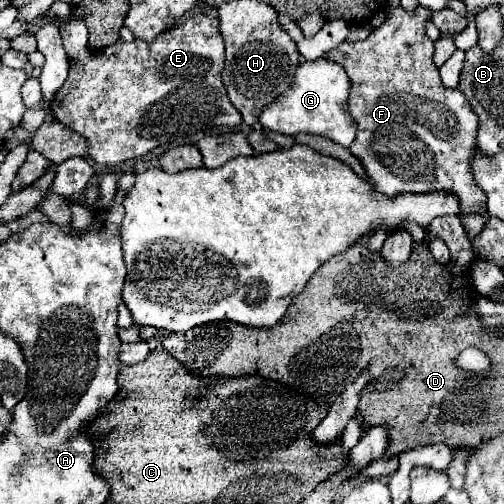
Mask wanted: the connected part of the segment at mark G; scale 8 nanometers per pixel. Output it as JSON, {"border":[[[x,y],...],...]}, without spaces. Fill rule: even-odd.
{"border":[[[325,58],[303,62],[295,72],[295,80],[291,88],[261,110],[259,124],[263,126],[263,130],[291,134],[291,136],[299,132],[321,134],[349,148],[357,132],[357,122],[351,118],[345,102],[349,96],[349,88],[351,88],[351,82],[339,64]]]}

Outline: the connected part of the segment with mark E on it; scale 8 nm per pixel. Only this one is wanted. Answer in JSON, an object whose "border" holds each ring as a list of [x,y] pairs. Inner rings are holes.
{"border":[[[199,14],[185,18],[151,42],[115,42],[99,50],[89,50],[88,29],[77,18],[71,18],[67,24],[61,26],[61,36],[71,64],[61,92],[57,92],[57,96],[53,98],[51,114],[61,124],[87,140],[89,156],[99,166],[117,166],[165,144],[197,144],[205,134],[219,126],[237,128],[241,124],[241,114],[229,102],[225,86],[221,82],[225,46],[219,32],[219,20],[215,16]]]}

